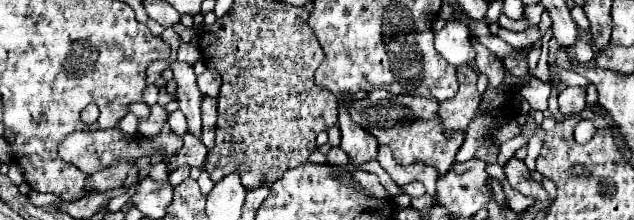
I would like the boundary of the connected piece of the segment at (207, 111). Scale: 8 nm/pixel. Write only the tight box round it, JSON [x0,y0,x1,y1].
[200,98,218,150]

